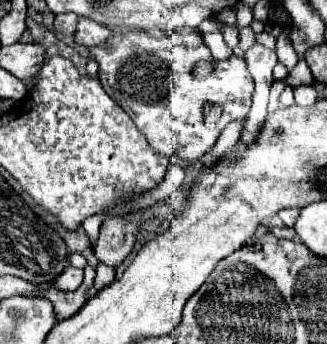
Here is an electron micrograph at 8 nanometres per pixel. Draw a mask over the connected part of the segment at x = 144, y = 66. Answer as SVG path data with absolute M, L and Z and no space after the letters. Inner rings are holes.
M145 31L141 33L117 33L109 43L91 47L91 57L99 63L99 81L109 97L113 97L123 111L133 119L133 123L141 129L141 133L147 137L151 147L167 157L181 157L185 161L199 159L199 155L205 155L213 139L209 141L209 129L221 129L231 121L243 121L249 107L251 107L251 95L253 95L253 79L249 77L249 71L245 67L245 59L231 57L227 61L215 61L201 41L201 37L195 31L175 31L171 35L163 37L151 37ZM199 61L209 61L213 65L213 71L207 79L195 77L195 67Z

